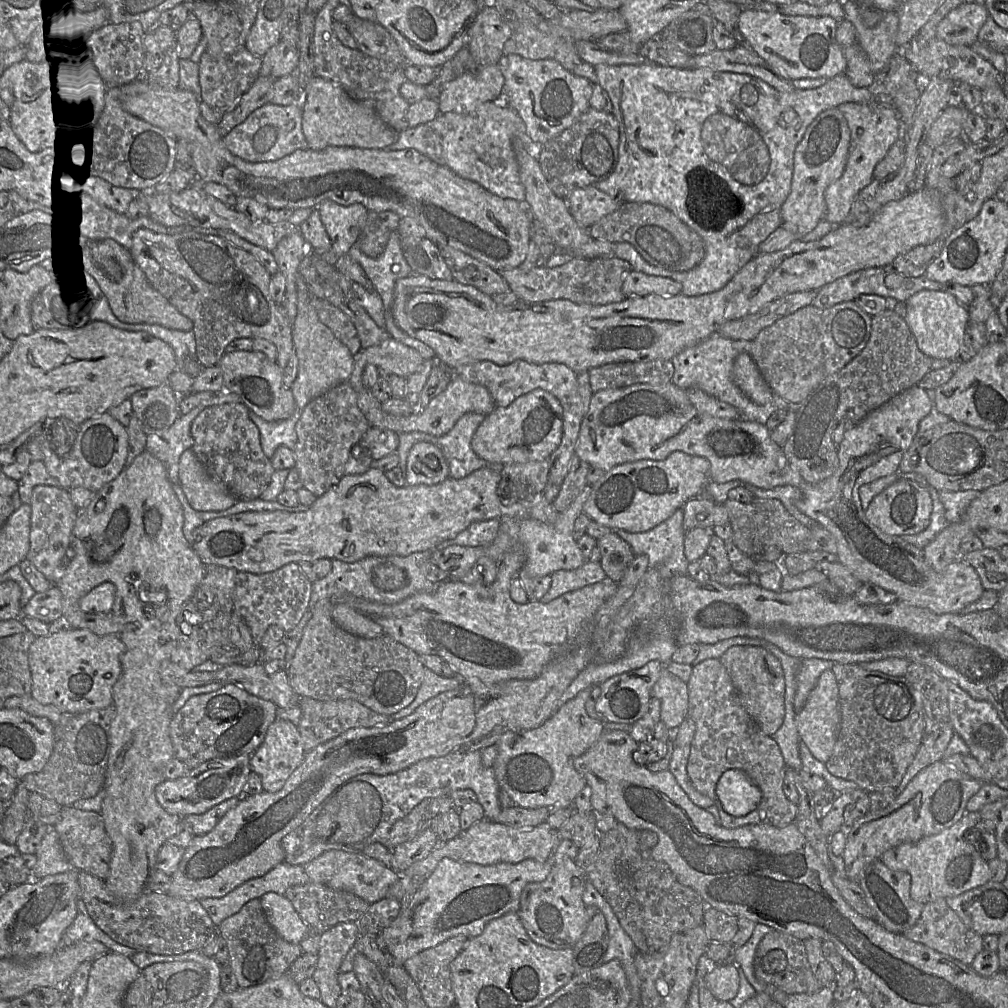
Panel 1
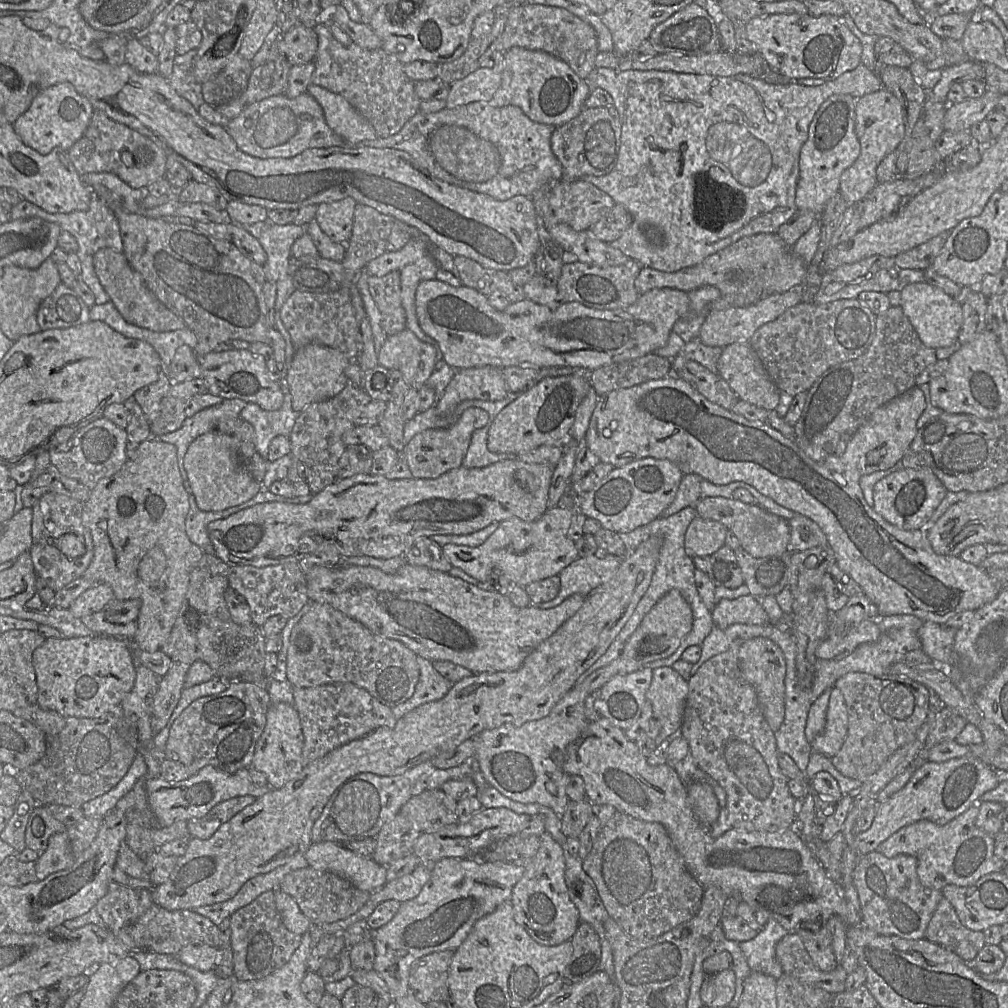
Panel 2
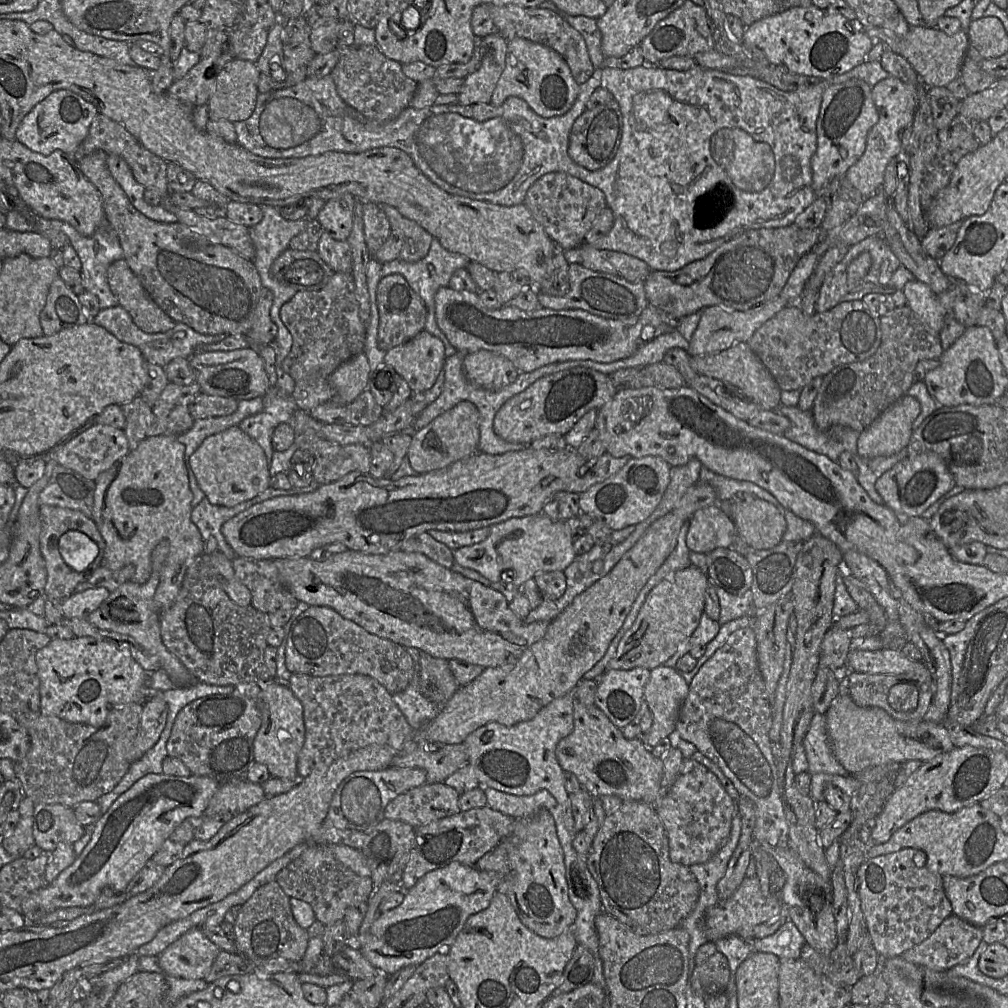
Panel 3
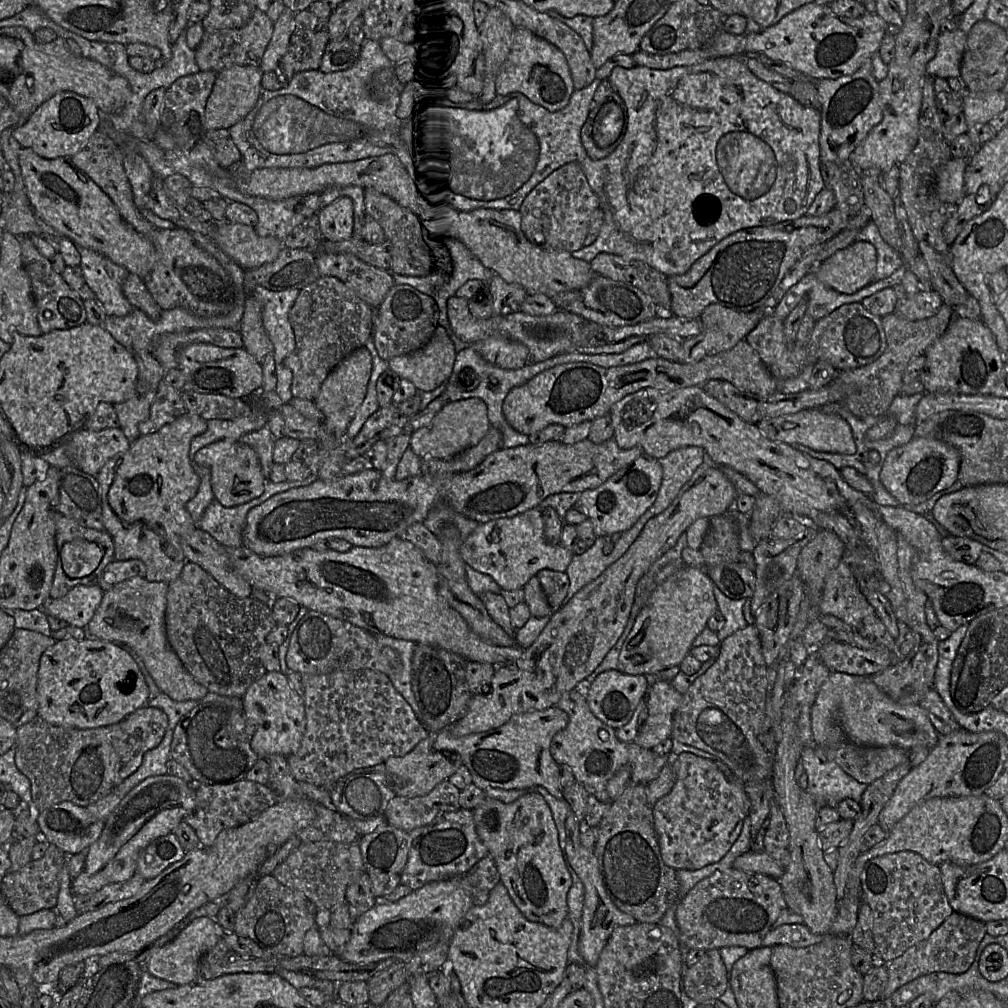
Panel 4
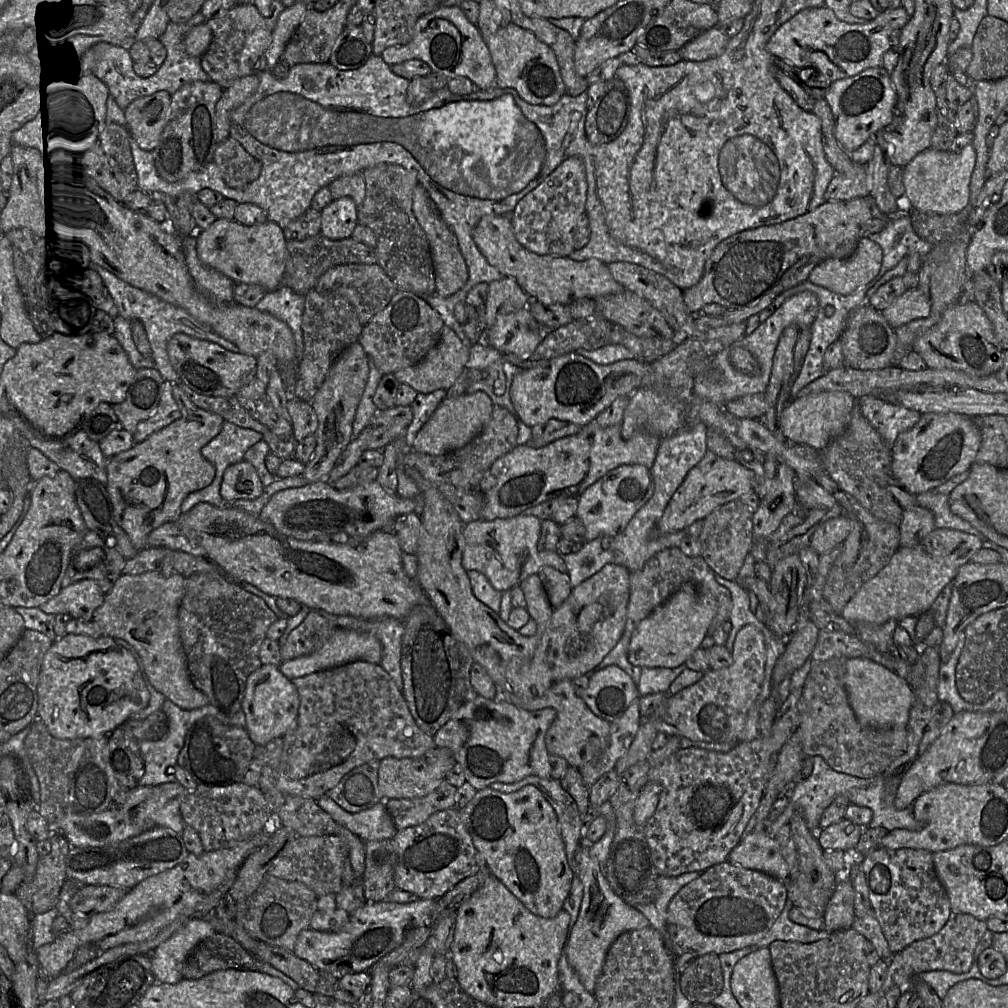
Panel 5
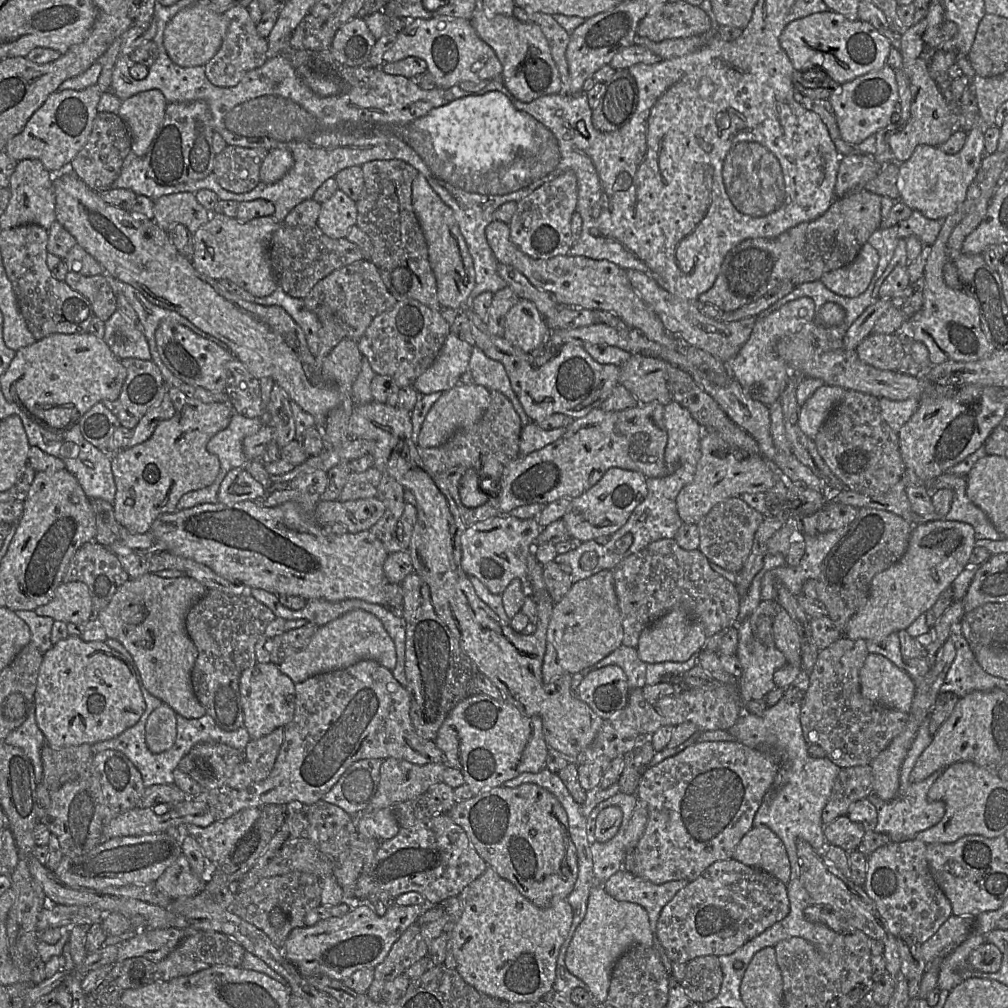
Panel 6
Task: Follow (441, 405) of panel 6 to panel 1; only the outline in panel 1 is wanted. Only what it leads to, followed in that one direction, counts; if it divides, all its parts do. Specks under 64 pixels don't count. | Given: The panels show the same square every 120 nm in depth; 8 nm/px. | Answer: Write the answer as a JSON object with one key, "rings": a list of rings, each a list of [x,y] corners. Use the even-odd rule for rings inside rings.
{"rings":[[[424,441],[413,445],[406,460],[407,485],[436,485],[447,477],[449,465],[436,445]]]}

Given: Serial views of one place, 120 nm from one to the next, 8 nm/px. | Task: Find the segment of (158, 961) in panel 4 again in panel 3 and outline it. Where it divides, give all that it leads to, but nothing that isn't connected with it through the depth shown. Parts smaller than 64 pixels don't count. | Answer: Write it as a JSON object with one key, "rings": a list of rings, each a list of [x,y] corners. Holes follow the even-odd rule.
{"rings":[[[194,927],[171,943],[157,957],[159,966],[169,976],[204,979],[219,951],[201,928]]]}

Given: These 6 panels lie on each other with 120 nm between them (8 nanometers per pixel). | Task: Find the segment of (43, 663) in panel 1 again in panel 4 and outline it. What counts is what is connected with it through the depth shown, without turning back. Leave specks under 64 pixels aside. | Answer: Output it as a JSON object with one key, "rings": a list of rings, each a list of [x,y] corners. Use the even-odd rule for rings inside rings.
{"rings":[[[87,626],[85,628],[87,639],[78,641],[76,639],[69,638],[61,641],[56,641],[55,645],[45,650],[41,655],[36,688],[38,700],[37,716],[51,725],[77,729],[105,727],[120,722],[121,720],[135,712],[137,709],[145,706],[148,702],[149,688],[146,684],[145,678],[141,673],[137,663],[133,660],[130,654],[118,646],[118,644],[123,643],[113,643],[101,639],[92,639],[93,637],[89,634]]]}

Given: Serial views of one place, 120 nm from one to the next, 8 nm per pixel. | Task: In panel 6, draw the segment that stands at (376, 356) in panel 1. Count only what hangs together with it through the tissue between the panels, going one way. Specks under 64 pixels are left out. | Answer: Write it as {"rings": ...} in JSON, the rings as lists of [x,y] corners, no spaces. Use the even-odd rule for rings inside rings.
{"rings":[[[451,332],[433,364],[415,380],[412,387],[422,394],[451,390],[468,371],[472,350],[471,345]]]}

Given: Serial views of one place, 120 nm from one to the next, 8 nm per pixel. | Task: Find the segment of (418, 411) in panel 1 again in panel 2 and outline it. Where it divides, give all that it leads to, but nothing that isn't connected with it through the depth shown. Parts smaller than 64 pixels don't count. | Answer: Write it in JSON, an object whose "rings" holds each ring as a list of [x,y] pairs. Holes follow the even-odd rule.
{"rings":[[[492,366],[471,367],[456,370],[435,407],[440,415],[450,415],[458,404],[466,400],[499,401],[507,396],[507,386],[500,368]]]}

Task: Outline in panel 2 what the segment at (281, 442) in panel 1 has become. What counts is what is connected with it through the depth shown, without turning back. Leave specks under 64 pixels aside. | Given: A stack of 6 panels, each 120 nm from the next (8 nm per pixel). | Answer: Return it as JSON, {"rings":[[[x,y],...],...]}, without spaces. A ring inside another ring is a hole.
{"rings":[[[281,381],[281,388],[284,400],[280,409],[267,411],[255,403],[248,403],[240,413],[240,417],[254,427],[256,449],[264,459],[268,459],[273,438],[278,435],[289,437],[301,413],[293,409],[292,395],[285,381]]]}

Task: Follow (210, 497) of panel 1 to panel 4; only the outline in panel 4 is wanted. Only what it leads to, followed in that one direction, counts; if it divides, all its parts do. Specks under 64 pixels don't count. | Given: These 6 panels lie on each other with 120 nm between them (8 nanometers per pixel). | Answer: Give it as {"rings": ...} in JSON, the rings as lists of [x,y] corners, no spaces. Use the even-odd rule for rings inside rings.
{"rings":[[[223,439],[201,448],[194,462],[210,469],[214,498],[225,507],[245,504],[259,496],[265,489],[266,478],[256,452],[241,441]]]}

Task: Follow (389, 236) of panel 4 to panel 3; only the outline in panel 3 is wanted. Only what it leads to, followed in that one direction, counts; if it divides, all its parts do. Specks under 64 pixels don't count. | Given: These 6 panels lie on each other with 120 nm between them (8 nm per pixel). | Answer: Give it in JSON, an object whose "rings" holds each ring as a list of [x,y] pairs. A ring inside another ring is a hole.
{"rings":[[[383,204],[382,210],[390,221],[392,230],[400,231],[403,248],[400,259],[406,262],[417,262],[429,252],[434,237],[415,221],[404,217],[396,208]]]}

